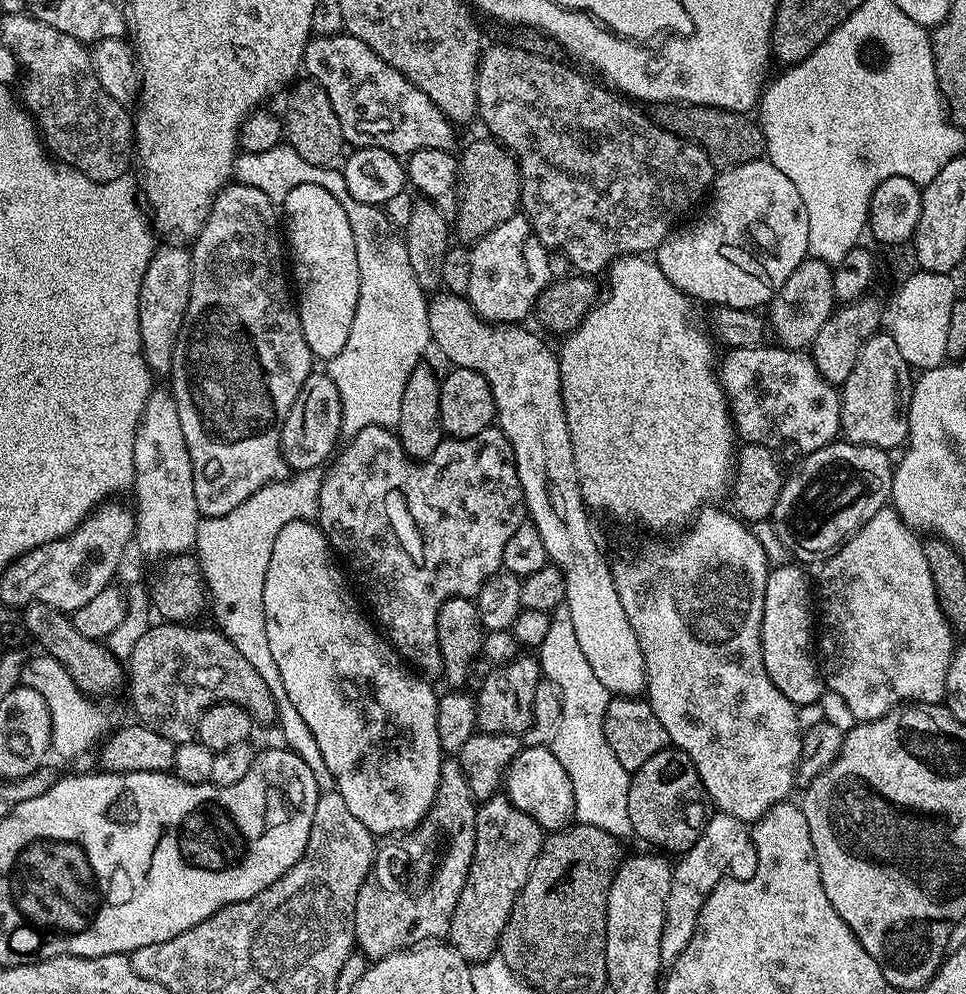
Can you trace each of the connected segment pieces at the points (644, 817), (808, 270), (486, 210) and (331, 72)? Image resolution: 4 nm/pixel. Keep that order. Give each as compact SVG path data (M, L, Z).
M675 746L663 748L658 754L654 754L654 758L650 758L650 762L642 762L640 769L631 773L628 781L628 817L633 833L637 837L640 835L648 843L645 845L670 854L683 854L690 846L694 846L694 842L698 842L702 830L708 825L709 815L710 804L706 799L698 770L682 749Z
M805 258L801 264L786 278L782 290L767 305L766 316L770 321L770 328L776 331L781 345L793 350L804 350L811 345L813 338L822 330L822 326L832 317L834 305L837 303L832 281L831 263L824 260Z
M483 139L470 141L458 156L454 232L468 240L464 242L481 240L494 226L517 215L520 202L520 165L515 156L495 140Z
M347 34L316 36L308 41L302 68L326 90L330 106L338 114L345 145L353 149L381 148L397 154L411 154L423 148L455 149L457 129L448 117L398 69L378 58L366 42Z

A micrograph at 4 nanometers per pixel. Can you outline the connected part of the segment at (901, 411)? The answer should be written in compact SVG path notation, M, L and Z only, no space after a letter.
M881 330L865 340L858 362L854 362L854 370L850 370L850 378L846 378L839 389L843 439L850 444L899 449L908 439L908 407L912 401L913 383L913 369L902 358L897 343L887 331Z

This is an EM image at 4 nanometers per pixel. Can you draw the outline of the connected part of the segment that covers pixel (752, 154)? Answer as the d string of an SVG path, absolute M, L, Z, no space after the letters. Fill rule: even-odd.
M657 103L651 110L651 119L656 121L659 128L697 144L706 158L710 158L713 169L737 168L765 155L764 132L751 115L730 109L712 108L710 105L684 103Z

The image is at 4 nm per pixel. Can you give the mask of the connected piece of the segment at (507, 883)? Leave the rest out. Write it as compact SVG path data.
M507 795L491 796L477 807L474 854L470 862L468 877L458 894L458 902L454 906L454 914L447 934L451 947L455 948L463 960L485 961L497 951L502 930L506 926L514 902L530 874L532 863L540 856L540 847L544 845L545 835L545 829L541 828L538 822L534 822L534 818L530 818L530 814L522 814L522 810L518 810L518 806L514 806L508 800Z

